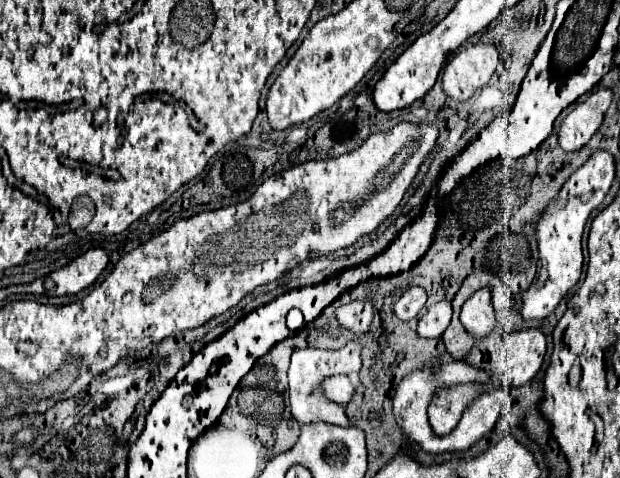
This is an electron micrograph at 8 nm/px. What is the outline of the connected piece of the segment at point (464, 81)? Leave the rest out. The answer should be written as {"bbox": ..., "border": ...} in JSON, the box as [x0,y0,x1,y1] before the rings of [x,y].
{"bbox":[446,44,498,100],"border":[[[472,44],[456,52],[446,64],[446,88],[456,92],[458,100],[468,100],[476,90],[488,84],[498,66],[498,50],[494,44]]]}

